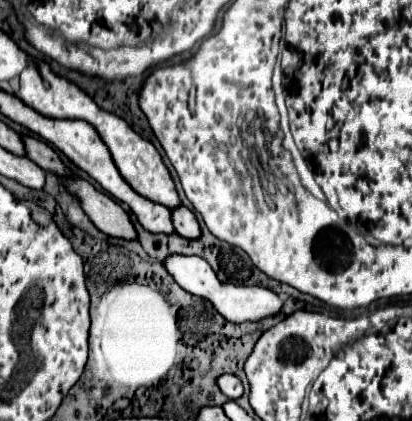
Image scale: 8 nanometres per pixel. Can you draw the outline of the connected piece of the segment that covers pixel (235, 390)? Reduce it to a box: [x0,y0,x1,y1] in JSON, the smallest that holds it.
[218,374,244,400]

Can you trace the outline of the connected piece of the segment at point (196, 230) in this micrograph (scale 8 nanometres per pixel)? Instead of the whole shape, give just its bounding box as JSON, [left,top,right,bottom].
[172,206,202,240]

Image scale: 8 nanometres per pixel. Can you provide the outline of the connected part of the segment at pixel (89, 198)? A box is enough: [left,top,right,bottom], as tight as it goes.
[66,178,138,240]

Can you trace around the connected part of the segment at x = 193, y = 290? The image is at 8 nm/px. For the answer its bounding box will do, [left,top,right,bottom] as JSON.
[164,256,284,324]

